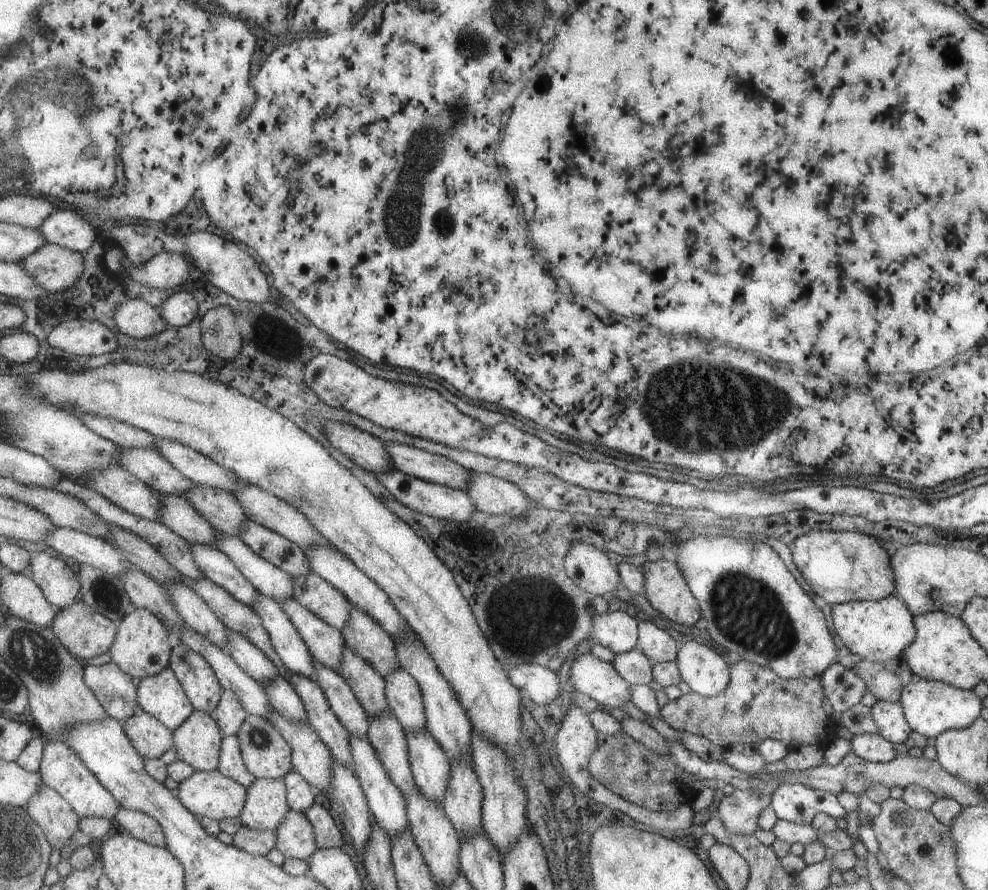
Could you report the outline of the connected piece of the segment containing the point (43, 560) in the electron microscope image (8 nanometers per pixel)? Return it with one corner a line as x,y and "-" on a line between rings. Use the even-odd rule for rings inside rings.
43,551
32,553
28,573
42,587
47,600
59,610
75,604
81,598
82,579
79,572
71,570
59,558

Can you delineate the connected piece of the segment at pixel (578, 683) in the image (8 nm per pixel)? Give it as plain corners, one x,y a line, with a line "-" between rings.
590,652
574,658
569,680
578,691
605,708
621,709
629,701
630,683
623,680
611,663

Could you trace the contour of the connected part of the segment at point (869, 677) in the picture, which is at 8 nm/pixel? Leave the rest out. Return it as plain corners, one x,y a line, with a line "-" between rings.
901,654
880,663
861,659
850,669
863,680
866,692
890,703
900,700
903,686
915,677

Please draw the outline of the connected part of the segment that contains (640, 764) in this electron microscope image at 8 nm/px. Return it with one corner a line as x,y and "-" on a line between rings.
598,733
598,748
590,758
591,774
607,790
619,795
635,806
657,812
671,812
674,807
691,804
698,791
687,784
687,772
683,772
671,754
657,754
635,742
630,735

